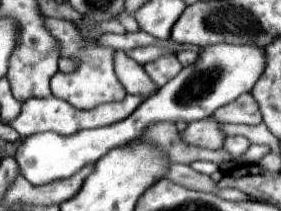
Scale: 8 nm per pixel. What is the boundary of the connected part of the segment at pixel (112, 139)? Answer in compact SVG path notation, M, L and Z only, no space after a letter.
M210 45L204 47L196 63L190 67L184 67L168 85L160 87L152 97L144 99L140 107L126 119L98 127L80 131L70 137L62 137L58 133L36 133L26 137L18 149L16 149L16 161L20 165L22 175L32 185L46 185L56 179L66 179L78 173L86 165L94 165L100 157L104 157L110 149L126 145L134 139L138 139L150 125L154 123L192 123L210 117L220 105L228 105L242 93L248 93L254 83L258 81L262 69L264 69L264 51L254 45Z

